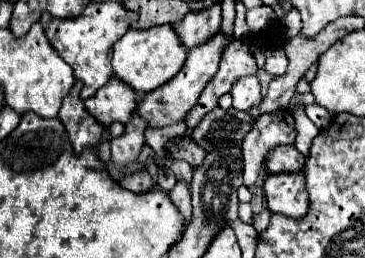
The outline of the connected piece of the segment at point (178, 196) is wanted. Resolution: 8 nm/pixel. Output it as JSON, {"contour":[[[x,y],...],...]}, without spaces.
{"contour":[[[177,178],[175,188],[169,192],[171,200],[175,200],[179,212],[185,216],[185,224],[191,220],[191,194],[189,194],[189,186],[183,178]]]}

